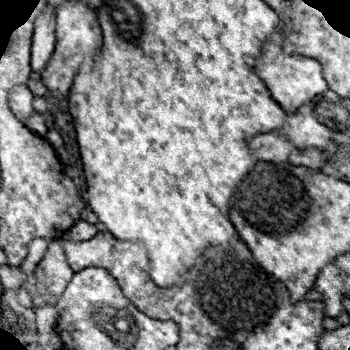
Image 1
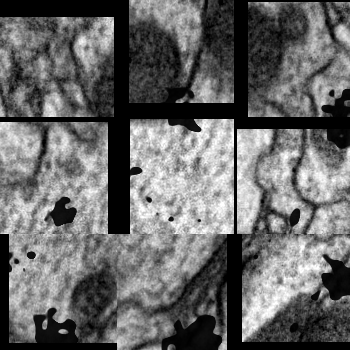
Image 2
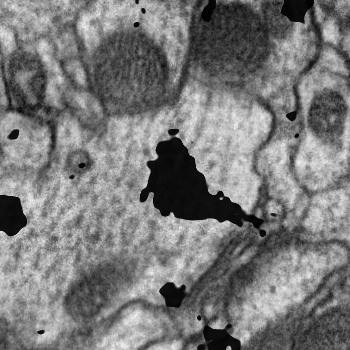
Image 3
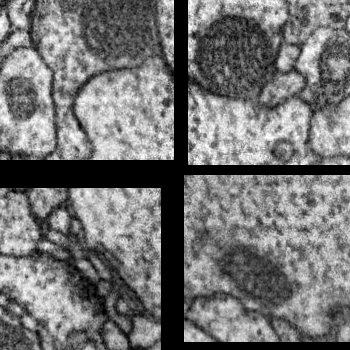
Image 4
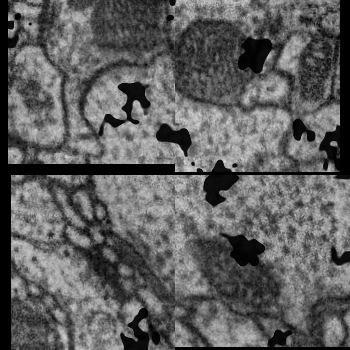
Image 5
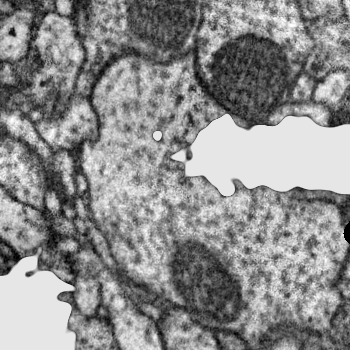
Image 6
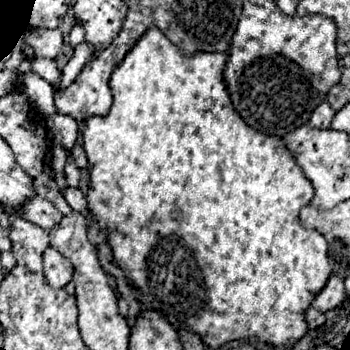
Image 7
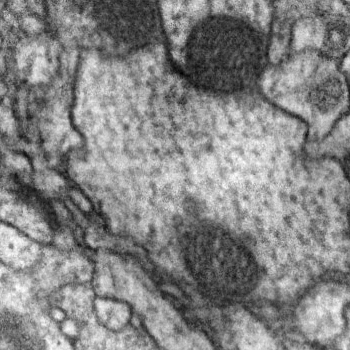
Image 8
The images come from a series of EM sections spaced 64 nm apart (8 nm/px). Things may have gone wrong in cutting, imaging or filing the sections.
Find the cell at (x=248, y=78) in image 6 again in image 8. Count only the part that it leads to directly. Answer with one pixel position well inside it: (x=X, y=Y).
(x=218, y=25)

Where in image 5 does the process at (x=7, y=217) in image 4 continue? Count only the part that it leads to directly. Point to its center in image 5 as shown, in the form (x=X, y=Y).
(x=28, y=209)

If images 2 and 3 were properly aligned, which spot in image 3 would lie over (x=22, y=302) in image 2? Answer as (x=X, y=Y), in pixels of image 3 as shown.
(x=13, y=310)

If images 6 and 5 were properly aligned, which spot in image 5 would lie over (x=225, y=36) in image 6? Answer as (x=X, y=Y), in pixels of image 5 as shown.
(x=178, y=25)

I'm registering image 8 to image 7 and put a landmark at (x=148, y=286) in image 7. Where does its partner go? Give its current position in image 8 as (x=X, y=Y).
(x=203, y=286)

